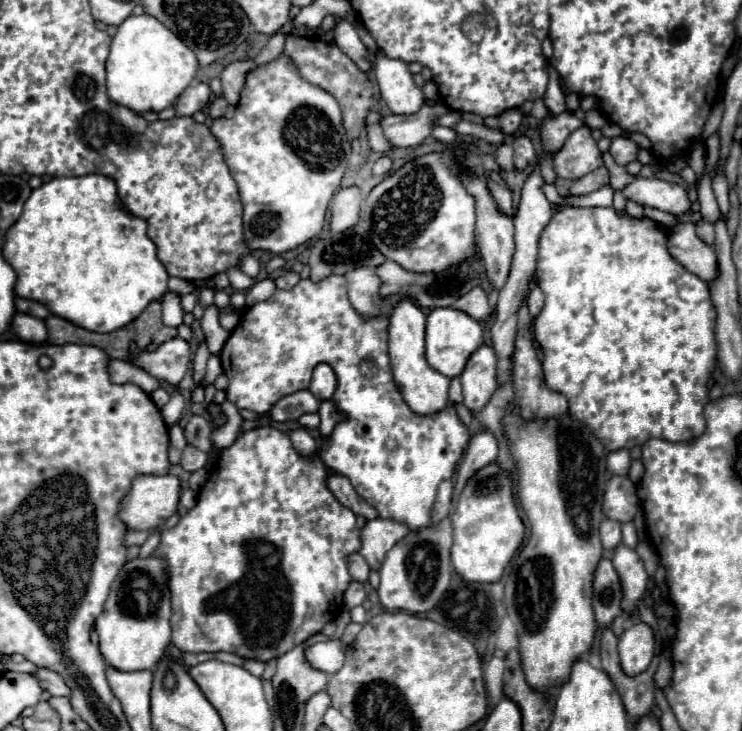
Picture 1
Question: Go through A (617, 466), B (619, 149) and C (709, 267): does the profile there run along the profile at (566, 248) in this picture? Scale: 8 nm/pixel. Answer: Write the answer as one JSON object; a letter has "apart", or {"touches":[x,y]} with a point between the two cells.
{"A":{"touches":[619,449]},"B":"apart","C":{"touches":[681,263]}}

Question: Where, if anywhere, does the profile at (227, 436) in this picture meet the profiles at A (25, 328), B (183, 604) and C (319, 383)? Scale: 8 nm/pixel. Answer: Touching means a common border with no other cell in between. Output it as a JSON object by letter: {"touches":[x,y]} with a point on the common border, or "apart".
{"A":"apart","B":{"touches":[230,444]},"C":"apart"}

